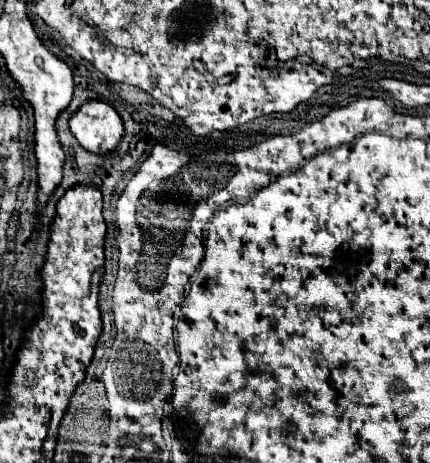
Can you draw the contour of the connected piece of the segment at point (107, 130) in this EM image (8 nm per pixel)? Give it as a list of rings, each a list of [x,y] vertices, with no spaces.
[[[102,100],[84,102],[72,114],[70,130],[86,150],[100,154],[106,150],[114,150],[124,134],[118,112]]]

